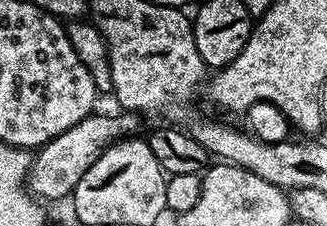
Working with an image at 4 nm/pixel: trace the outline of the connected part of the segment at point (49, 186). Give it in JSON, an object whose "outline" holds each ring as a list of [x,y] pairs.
{"outline":[[[92,112],[85,120],[81,120],[81,124],[73,124],[73,128],[61,132],[61,136],[57,136],[52,142],[38,147],[29,175],[29,190],[36,199],[63,198],[66,194],[68,197],[81,180],[81,176],[85,176],[85,172],[112,144],[138,131],[135,130],[139,126],[138,113],[99,113]]]}

